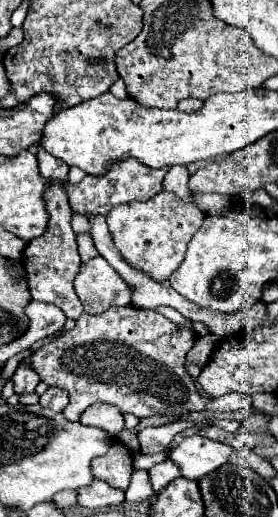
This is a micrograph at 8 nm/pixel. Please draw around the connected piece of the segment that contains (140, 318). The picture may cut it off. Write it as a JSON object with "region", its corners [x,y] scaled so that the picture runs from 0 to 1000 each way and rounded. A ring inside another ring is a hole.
{"region":[[[396,594],[360,609],[295,605],[273,632],[187,663],[158,663],[101,691],[165,745],[237,752],[252,779],[237,810],[281,814],[288,799],[338,779],[403,779],[439,799],[489,807],[604,803],[655,807],[691,795],[871,795],[899,787],[878,760],[813,760],[799,768],[719,764],[669,714],[669,683],[705,648],[633,632],[554,598]],[[547,760],[583,760],[583,772]]]}

